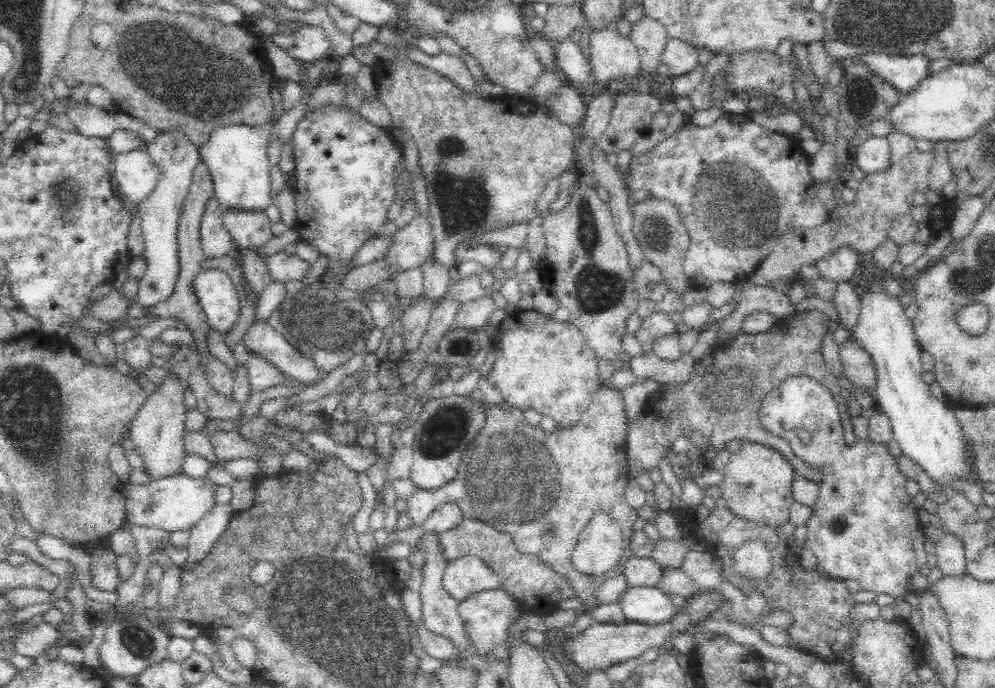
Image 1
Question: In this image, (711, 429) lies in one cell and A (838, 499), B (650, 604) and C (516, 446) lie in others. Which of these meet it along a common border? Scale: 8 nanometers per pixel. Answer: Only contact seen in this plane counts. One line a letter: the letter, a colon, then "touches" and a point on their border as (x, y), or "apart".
A: touches (784, 438)
B: apart
C: touches (625, 455)

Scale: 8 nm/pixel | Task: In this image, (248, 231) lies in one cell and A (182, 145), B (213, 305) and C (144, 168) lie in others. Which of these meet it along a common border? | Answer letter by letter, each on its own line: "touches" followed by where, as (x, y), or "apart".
A: apart
B: apart
C: apart

